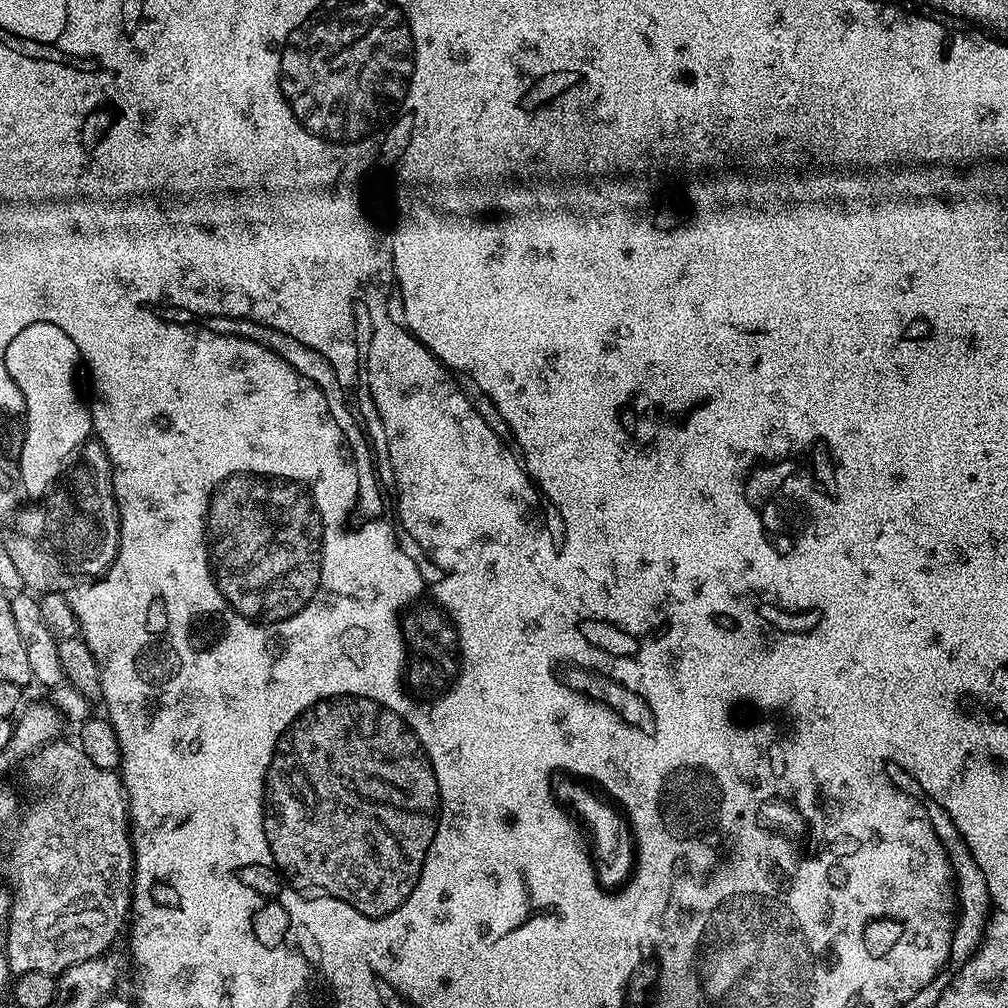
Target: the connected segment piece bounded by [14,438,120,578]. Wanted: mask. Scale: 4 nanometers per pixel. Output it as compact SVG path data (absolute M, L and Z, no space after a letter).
M89 438L81 444L74 463L49 492L52 493L41 504L32 504L24 509L21 507L15 513L15 531L26 538L34 538L49 552L59 556L64 568L77 577L96 578L107 572L116 553L120 551L120 511L116 508L116 495L112 489L112 464L104 445L95 438Z

